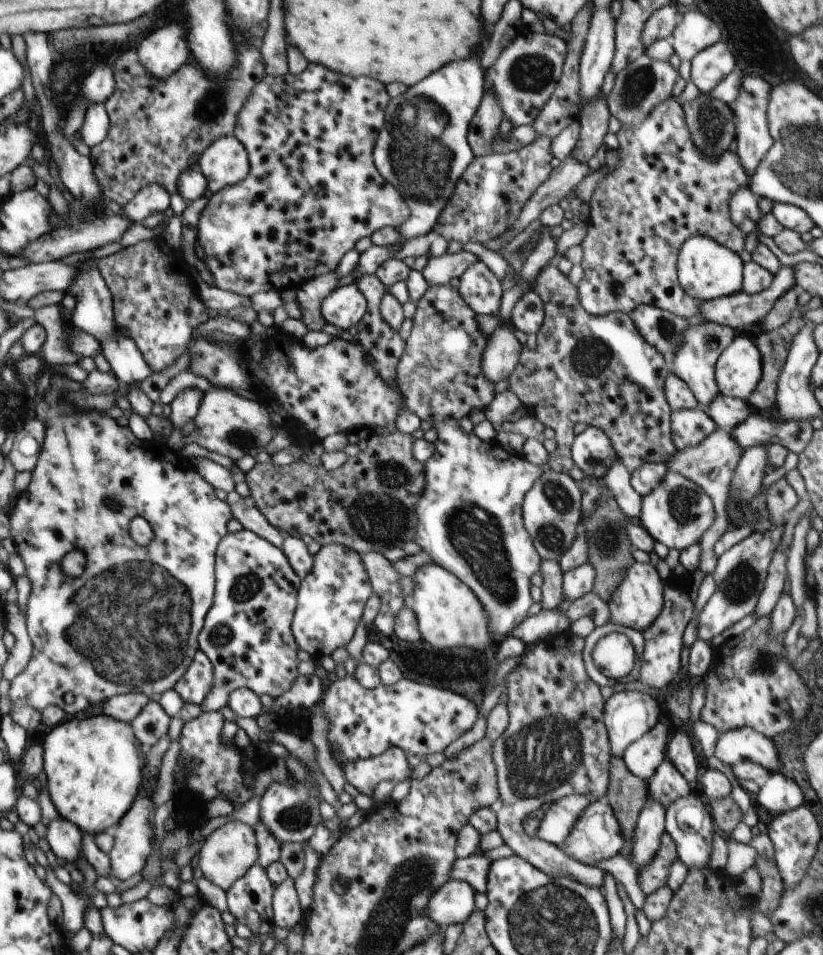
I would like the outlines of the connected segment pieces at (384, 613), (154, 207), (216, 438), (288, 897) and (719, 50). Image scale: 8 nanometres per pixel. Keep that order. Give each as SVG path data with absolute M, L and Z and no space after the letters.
M364 552L358 556L362 558L362 564L368 572L373 592L378 594L381 601L380 612L376 614L373 624L382 634L393 636L394 618L409 604L408 598L402 596L401 576L390 561L378 552Z
M158 183L141 188L132 202L121 207L120 214L129 219L130 224L141 223L148 216L163 212L169 207L170 192Z
M210 388L203 394L203 399L194 418L194 432L190 434L194 443L210 452L231 458L234 462L244 456L255 457L265 452L268 442L275 437L274 425L266 406L256 400L224 388Z
M286 878L286 880L274 890L274 927L288 928L288 930L290 930L299 924L303 913L295 889L295 880Z
M721 41L702 50L691 62L691 82L700 93L712 92L736 68L728 46Z

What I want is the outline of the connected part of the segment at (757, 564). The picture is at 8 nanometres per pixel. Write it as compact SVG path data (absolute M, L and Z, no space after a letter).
M778 526L768 532L753 532L718 558L714 576L711 576L716 578L716 592L701 610L697 626L698 640L710 643L728 627L755 612L760 594L765 588L772 554L781 544L783 529L783 526Z

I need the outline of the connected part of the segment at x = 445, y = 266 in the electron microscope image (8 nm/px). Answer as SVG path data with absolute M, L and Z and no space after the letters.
M470 252L444 254L440 257L430 256L422 273L428 285L448 285L452 278L459 278L479 259Z

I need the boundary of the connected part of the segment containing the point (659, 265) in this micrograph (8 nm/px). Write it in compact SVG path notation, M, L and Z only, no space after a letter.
M673 96L654 106L636 128L622 124L615 135L618 140L618 164L598 182L588 203L590 211L586 236L580 242L583 250L580 264L584 276L576 286L578 302L592 316L612 312L630 314L641 305L653 305L684 319L696 316L699 313L697 301L678 284L678 254L686 240L698 235L706 235L736 254L744 250L747 235L732 221L730 200L740 188L749 187L750 176L733 152L724 152L716 160L710 160L696 148L682 105Z

